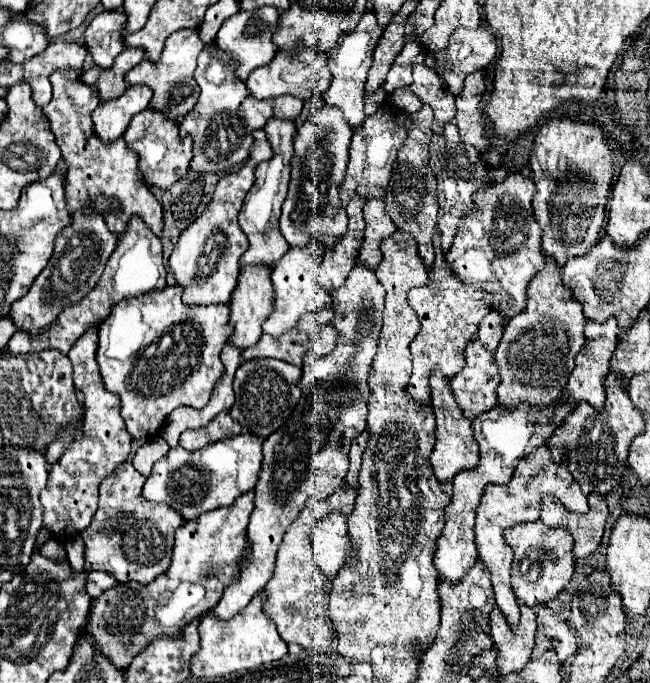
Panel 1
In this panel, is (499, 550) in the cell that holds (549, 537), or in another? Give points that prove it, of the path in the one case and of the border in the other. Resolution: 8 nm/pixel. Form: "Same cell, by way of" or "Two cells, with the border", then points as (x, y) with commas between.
Two cells, with the border (517, 599), (511, 585), (511, 567), (514, 553), (505, 539), (505, 531), (512, 529), (514, 526), (535, 522), (540, 519)

